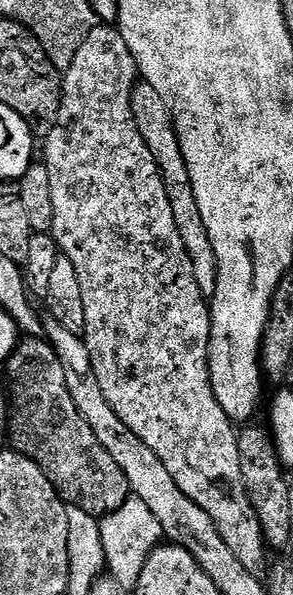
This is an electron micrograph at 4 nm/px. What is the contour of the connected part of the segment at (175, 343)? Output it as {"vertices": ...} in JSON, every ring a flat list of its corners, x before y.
{"vertices":[[103,23,94,29,93,32,81,44,81,49,77,53,73,65,62,74,63,79,63,102,57,123,53,131,47,138,43,149,42,160,45,162,49,171,50,186,52,188,53,199,53,225,50,234,55,239,55,244,62,256,65,256,73,263,73,268,77,271,77,278,80,279,81,292,85,303,85,340,91,358,93,359,93,371,97,375,97,383,101,383,101,391,105,391,105,399,109,399,109,407,117,411,121,423,145,443,165,463,165,471,173,475,177,487,193,503,197,503,203,511,213,519,213,523,221,531,225,543,229,543,229,551,241,559,241,563,246,569,258,570,258,565,266,559,269,554,269,546,263,538,263,527,257,517,257,511,247,494,245,479,241,475,241,451,239,450,239,433,236,426,221,411,221,403,217,403,217,395,213,395,211,386,211,376,209,375,209,339,211,338,211,307,208,298,201,291,197,283,197,275,193,275,193,263,189,259,189,251,185,251,185,243,181,239,181,231,177,231,177,219,173,219,173,207,169,203,167,188,163,182,163,177,159,174,157,163,153,159,153,151,141,139,141,131,137,131,137,123,133,115,131,97,137,88,140,80,139,68,135,65,133,55,125,43,125,39,119,34,118,28,110,24]]}

